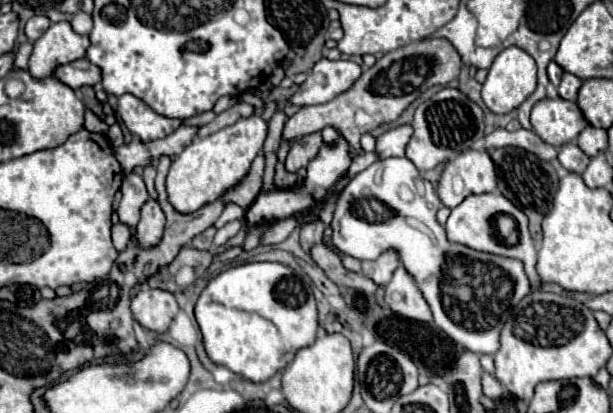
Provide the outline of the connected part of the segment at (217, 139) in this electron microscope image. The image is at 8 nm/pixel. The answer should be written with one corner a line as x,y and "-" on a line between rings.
253,115
187,145
181,155
173,157
173,163
169,167
167,201
183,215
195,213
197,209
219,201
229,189
237,187
249,175
251,163
261,153
265,139
267,123
261,117

